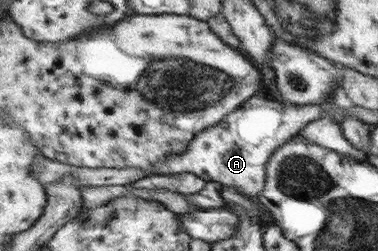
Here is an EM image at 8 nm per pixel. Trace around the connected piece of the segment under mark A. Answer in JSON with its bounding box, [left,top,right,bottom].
[156,96,323,197]

